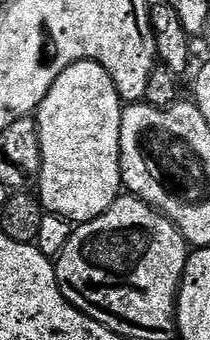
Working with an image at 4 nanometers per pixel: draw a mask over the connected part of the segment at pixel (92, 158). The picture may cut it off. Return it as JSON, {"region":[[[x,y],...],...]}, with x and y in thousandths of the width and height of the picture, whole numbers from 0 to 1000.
{"region":[[[438,176],[329,194],[252,241],[176,321],[205,468],[176,585],[238,632],[333,647],[357,665],[419,659],[567,585],[586,553],[567,432],[590,315],[529,221]]]}

